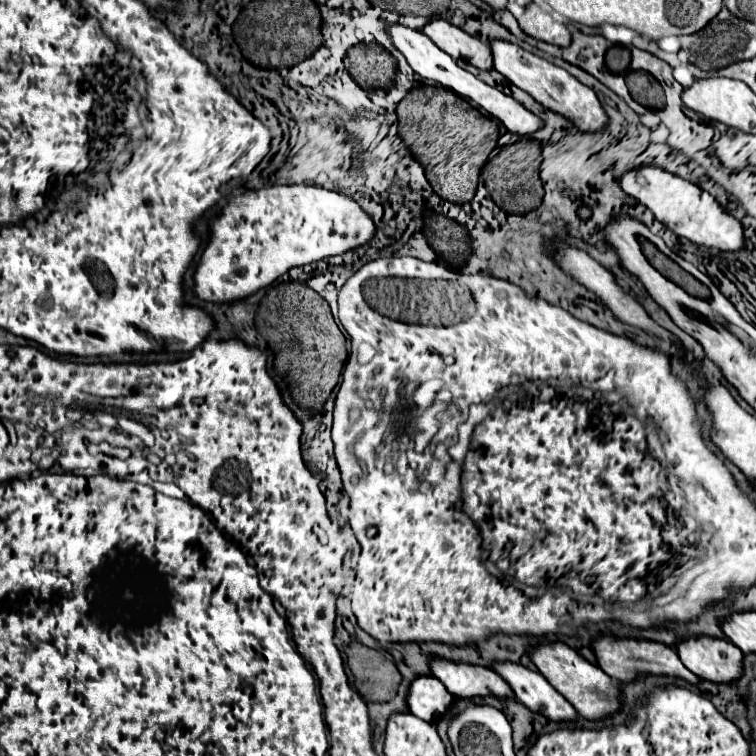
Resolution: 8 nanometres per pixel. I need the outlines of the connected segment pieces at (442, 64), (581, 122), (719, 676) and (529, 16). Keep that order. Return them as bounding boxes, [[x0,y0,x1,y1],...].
[[386,23,542,135],[490,39,606,131],[674,635,742,683],[518,3,570,47]]

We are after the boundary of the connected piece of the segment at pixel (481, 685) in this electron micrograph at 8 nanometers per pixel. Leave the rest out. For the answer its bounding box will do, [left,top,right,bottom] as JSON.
[430,657,514,697]

